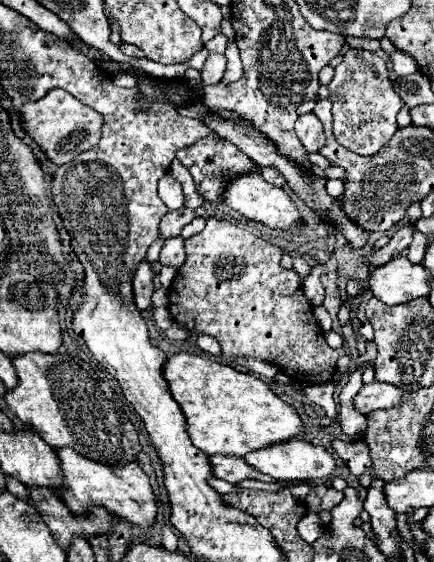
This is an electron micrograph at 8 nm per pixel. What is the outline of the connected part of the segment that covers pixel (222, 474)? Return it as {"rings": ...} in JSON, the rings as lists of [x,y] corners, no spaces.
{"rings":[[[214,455],[210,457],[212,467],[214,467],[214,477],[224,479],[228,483],[240,483],[244,479],[256,479],[256,481],[264,481],[264,483],[276,482],[276,480],[256,471],[254,467],[248,467],[248,463],[244,463],[244,459],[240,457],[230,457],[230,455]]]}

